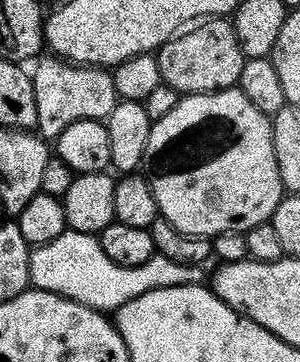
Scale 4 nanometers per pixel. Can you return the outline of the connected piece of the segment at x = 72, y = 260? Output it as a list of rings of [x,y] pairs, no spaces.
[[[68,230],[53,242],[32,247],[27,261],[27,274],[34,287],[81,302],[104,314],[114,313],[133,298],[149,290],[194,284],[202,281],[204,269],[181,262],[169,262],[169,258],[153,255],[141,266],[117,266],[99,245],[98,235],[90,232]]]

